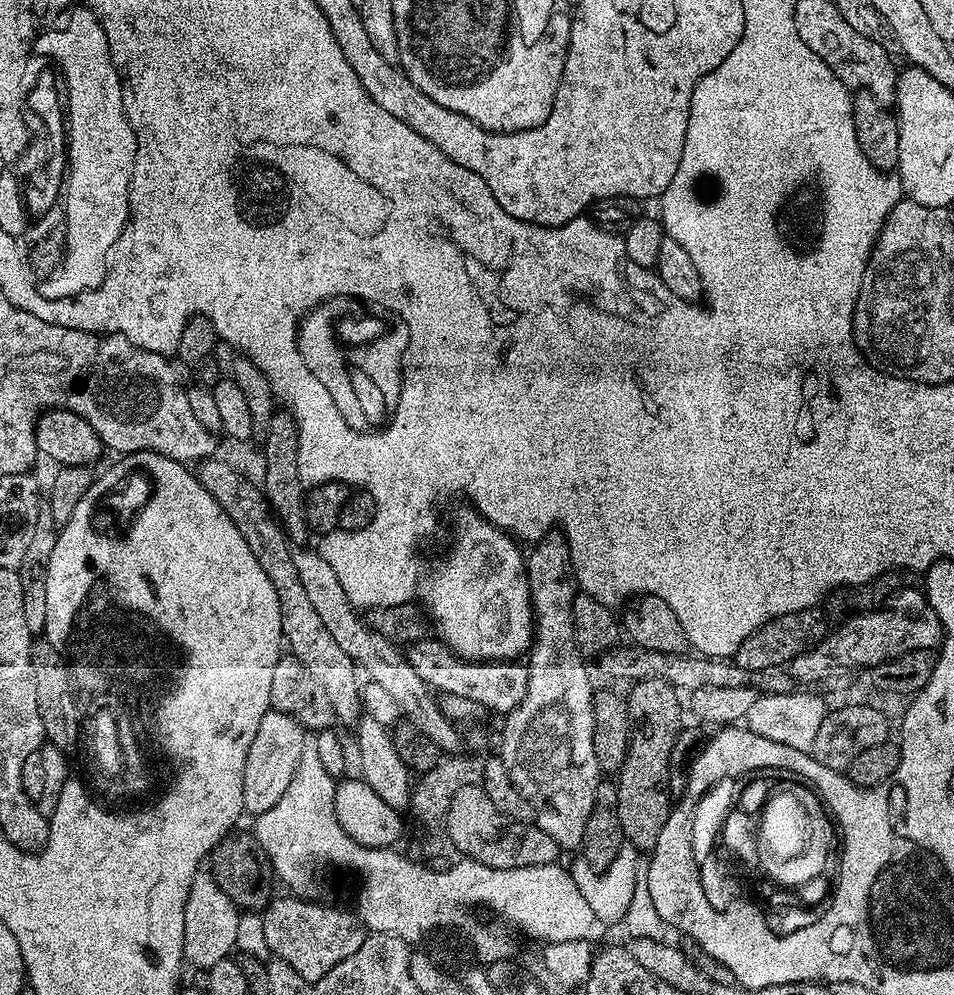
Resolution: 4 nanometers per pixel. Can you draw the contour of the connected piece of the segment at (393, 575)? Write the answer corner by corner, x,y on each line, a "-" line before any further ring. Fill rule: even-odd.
368,526
357,532
336,529
325,533
321,540
320,555
333,567
347,600
357,610
398,606
417,599
422,556
420,552
412,556
412,544
408,544
408,548
392,548
392,544
384,540
384,532
372,532

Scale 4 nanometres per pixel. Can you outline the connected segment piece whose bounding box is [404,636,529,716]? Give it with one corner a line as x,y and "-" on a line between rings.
427,636
411,642
405,649
405,656
414,669
414,674
422,679
433,691
443,695
457,694
478,702
489,713
505,716
513,712
526,696
529,685
527,665
517,661
473,661
457,656
449,646
439,639

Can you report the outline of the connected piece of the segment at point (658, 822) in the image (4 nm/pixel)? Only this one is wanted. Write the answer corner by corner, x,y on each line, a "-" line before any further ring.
655,678
650,681
635,681
632,688
626,692
628,714
635,721
635,747
631,750
630,757
626,757
627,768
624,768
623,791
617,794
618,822
622,826
625,841
637,850
651,850
658,842
658,834
666,822
670,811
668,804
668,767
670,754
674,750
674,742
680,737
682,723
680,724
680,697
681,693
670,682
659,681

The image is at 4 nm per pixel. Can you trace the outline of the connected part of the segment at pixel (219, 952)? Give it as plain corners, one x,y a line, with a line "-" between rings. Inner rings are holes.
211,871
196,872
194,882
190,882
190,894
186,898
184,911
184,960
192,963
193,969
209,969
229,959
238,938
239,917
236,904
221,890

